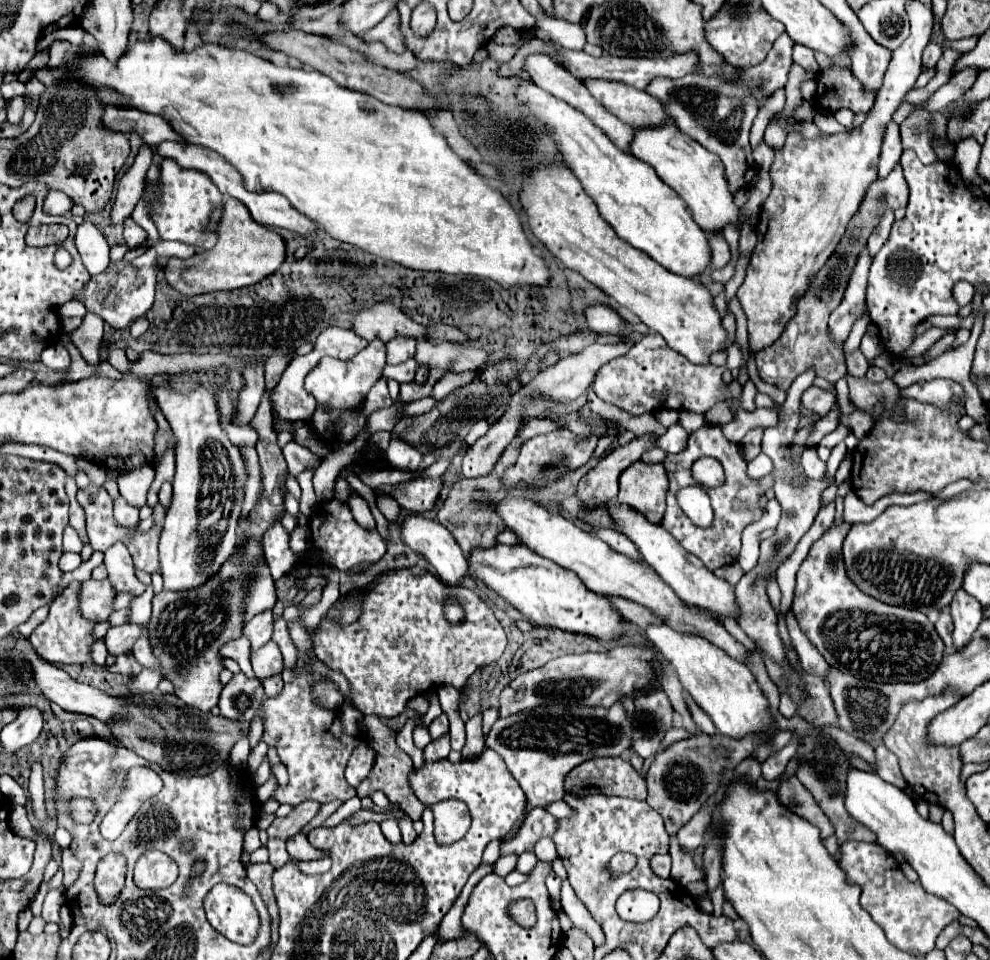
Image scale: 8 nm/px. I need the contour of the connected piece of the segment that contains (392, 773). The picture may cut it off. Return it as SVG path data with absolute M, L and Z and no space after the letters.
M364 716L364 720L362 720L362 734L368 740L368 744L374 748L376 760L374 760L374 766L372 766L370 774L356 788L357 796L362 799L368 797L370 792L384 792L386 798L392 804L398 804L400 810L404 810L412 820L420 820L422 810L424 810L424 804L414 796L414 792L408 786L408 774L412 770L412 760L410 760L410 756L404 750L398 748L398 744L396 744L396 732L392 732L390 728L386 728L380 722L378 716Z

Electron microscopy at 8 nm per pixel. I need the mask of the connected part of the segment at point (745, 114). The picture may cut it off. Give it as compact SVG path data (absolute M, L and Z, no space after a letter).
M782 34L772 48L772 54L764 58L764 62L748 68L738 68L732 80L724 80L720 76L702 76L688 74L686 78L670 80L670 78L654 78L646 88L648 94L658 96L660 102L666 102L668 114L674 114L674 120L682 132L698 140L710 152L718 154L726 166L726 178L730 190L738 192L748 188L756 176L756 164L752 160L750 150L750 126L760 108L762 98L772 96L776 90L784 88L788 82L788 72L792 68L792 46L788 34Z

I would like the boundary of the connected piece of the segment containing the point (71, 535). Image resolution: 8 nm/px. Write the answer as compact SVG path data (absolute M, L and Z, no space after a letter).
M70 526L64 530L64 544L62 544L62 548L64 548L64 552L76 552L76 554L82 550L82 542L80 542L78 534Z

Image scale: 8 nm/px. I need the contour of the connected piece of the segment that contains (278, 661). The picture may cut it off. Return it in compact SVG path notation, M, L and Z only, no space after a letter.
M268 642L262 648L252 650L250 662L252 662L252 670L254 670L256 678L260 678L260 680L268 678L270 674L282 672L282 652L276 642Z

